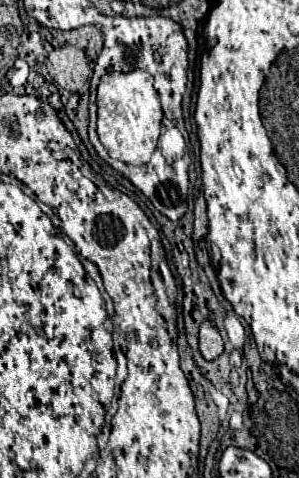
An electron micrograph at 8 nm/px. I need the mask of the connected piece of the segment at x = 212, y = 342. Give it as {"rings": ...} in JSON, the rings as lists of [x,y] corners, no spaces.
{"rings":[[[206,320],[200,324],[200,354],[204,356],[204,360],[216,360],[222,352],[224,352],[224,342],[218,334],[218,330]]]}

